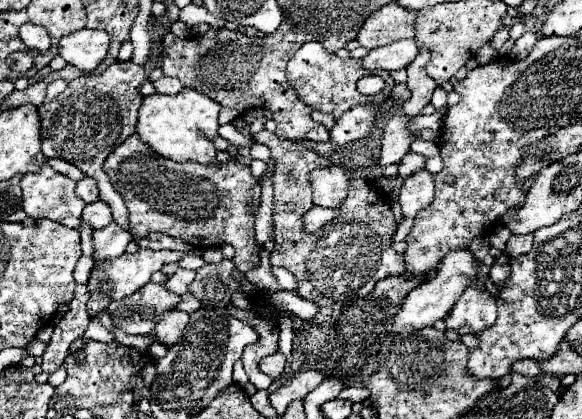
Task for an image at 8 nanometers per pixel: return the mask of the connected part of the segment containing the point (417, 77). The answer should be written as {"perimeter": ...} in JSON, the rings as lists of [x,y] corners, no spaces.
{"perimeter":[[[422,48],[416,58],[408,65],[408,88],[412,92],[410,100],[402,104],[406,116],[414,118],[422,112],[422,108],[430,102],[432,92],[436,90],[436,82],[426,74],[425,68],[430,62],[430,50]]]}

